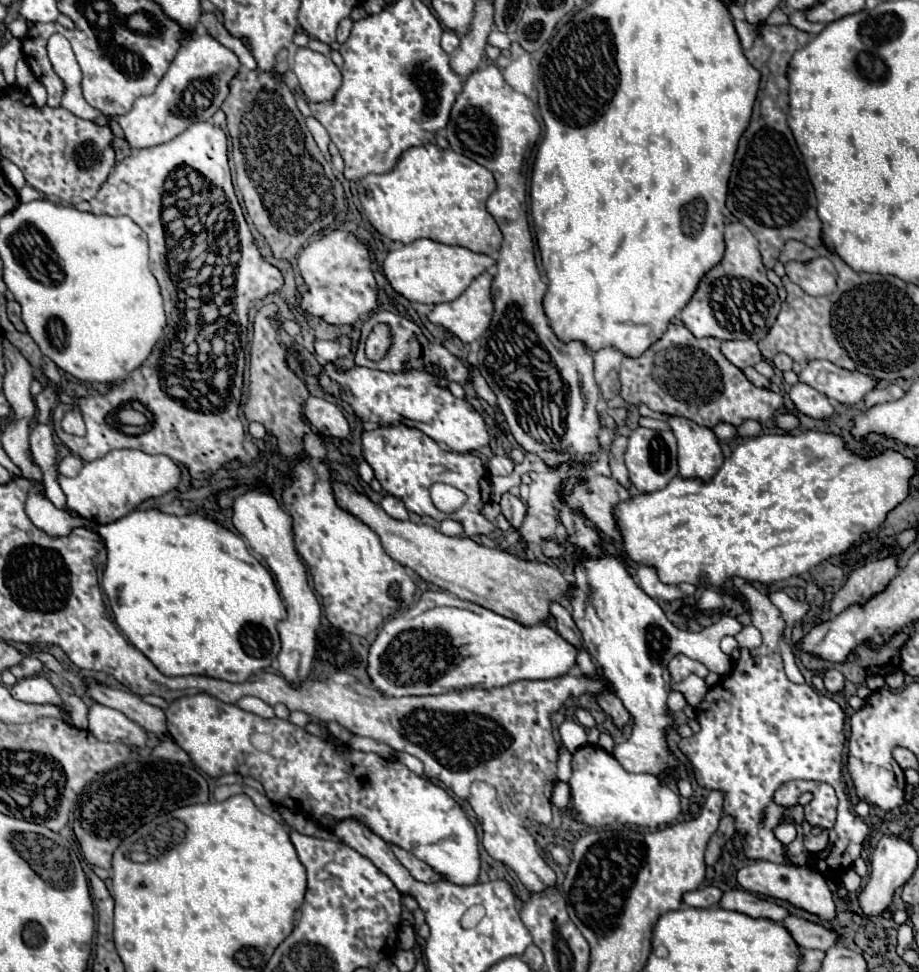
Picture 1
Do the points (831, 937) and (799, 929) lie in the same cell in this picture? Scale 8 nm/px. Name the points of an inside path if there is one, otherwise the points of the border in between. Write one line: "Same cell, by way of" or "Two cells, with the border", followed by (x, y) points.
Same cell, by way of (827, 935)

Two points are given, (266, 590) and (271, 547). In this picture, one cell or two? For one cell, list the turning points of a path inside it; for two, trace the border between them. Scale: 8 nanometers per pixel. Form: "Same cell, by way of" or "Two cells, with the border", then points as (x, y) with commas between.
Two cells, with the border (245, 541), (250, 551), (261, 558), (268, 569), (270, 569), (270, 573), (272, 573), (278, 586), (278, 591), (286, 604), (286, 610)

